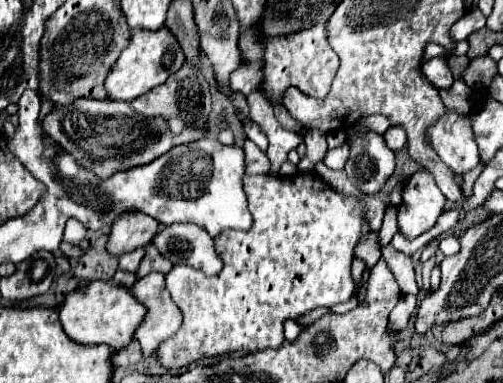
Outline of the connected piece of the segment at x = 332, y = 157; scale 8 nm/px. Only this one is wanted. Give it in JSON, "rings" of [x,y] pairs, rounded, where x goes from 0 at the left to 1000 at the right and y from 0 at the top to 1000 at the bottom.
{"rings":[[[690,355],[690,376],[682,376],[678,386],[654,392],[642,423],[646,423],[646,433],[658,439],[658,444],[678,444],[678,439],[686,433],[690,413],[694,413],[694,355]]]}

